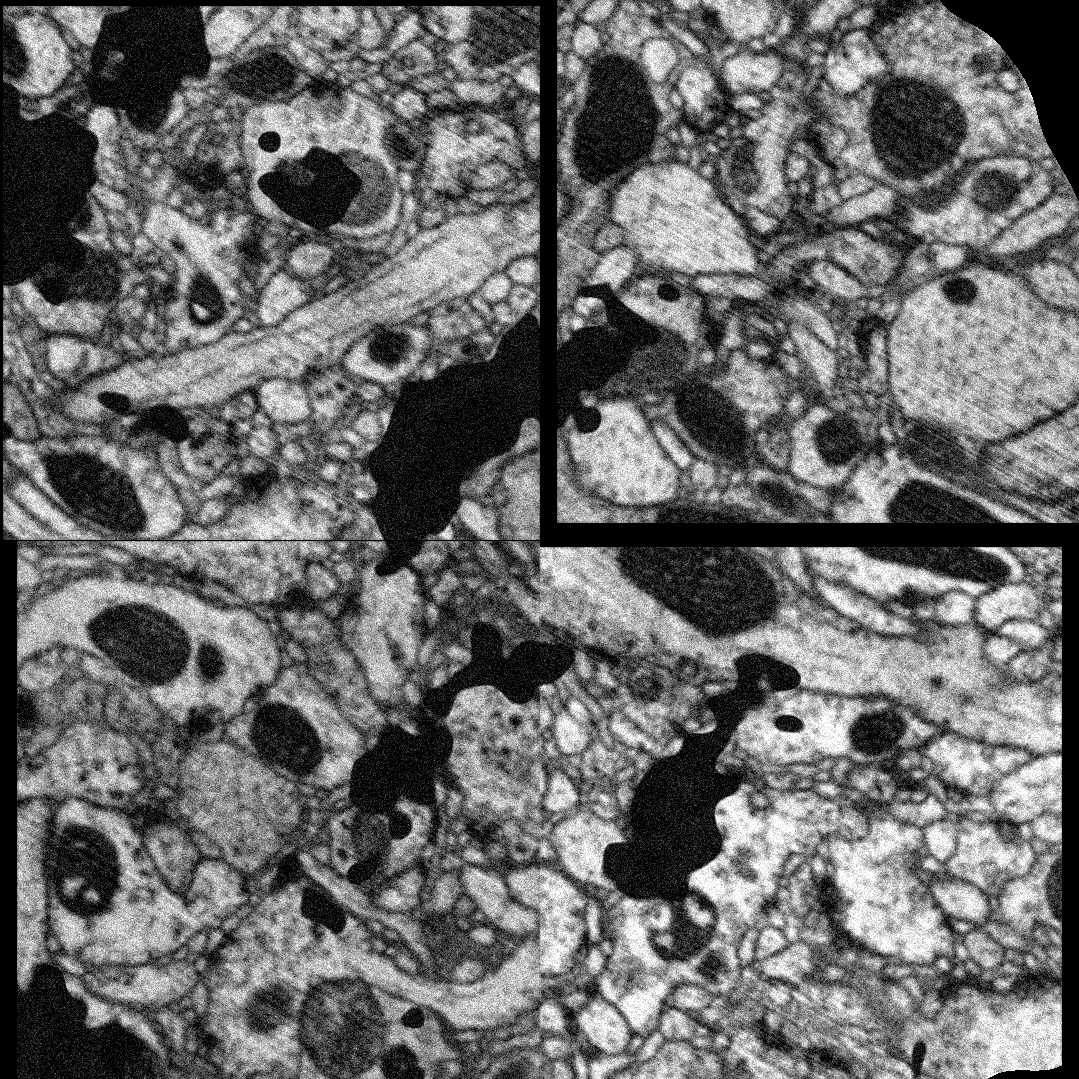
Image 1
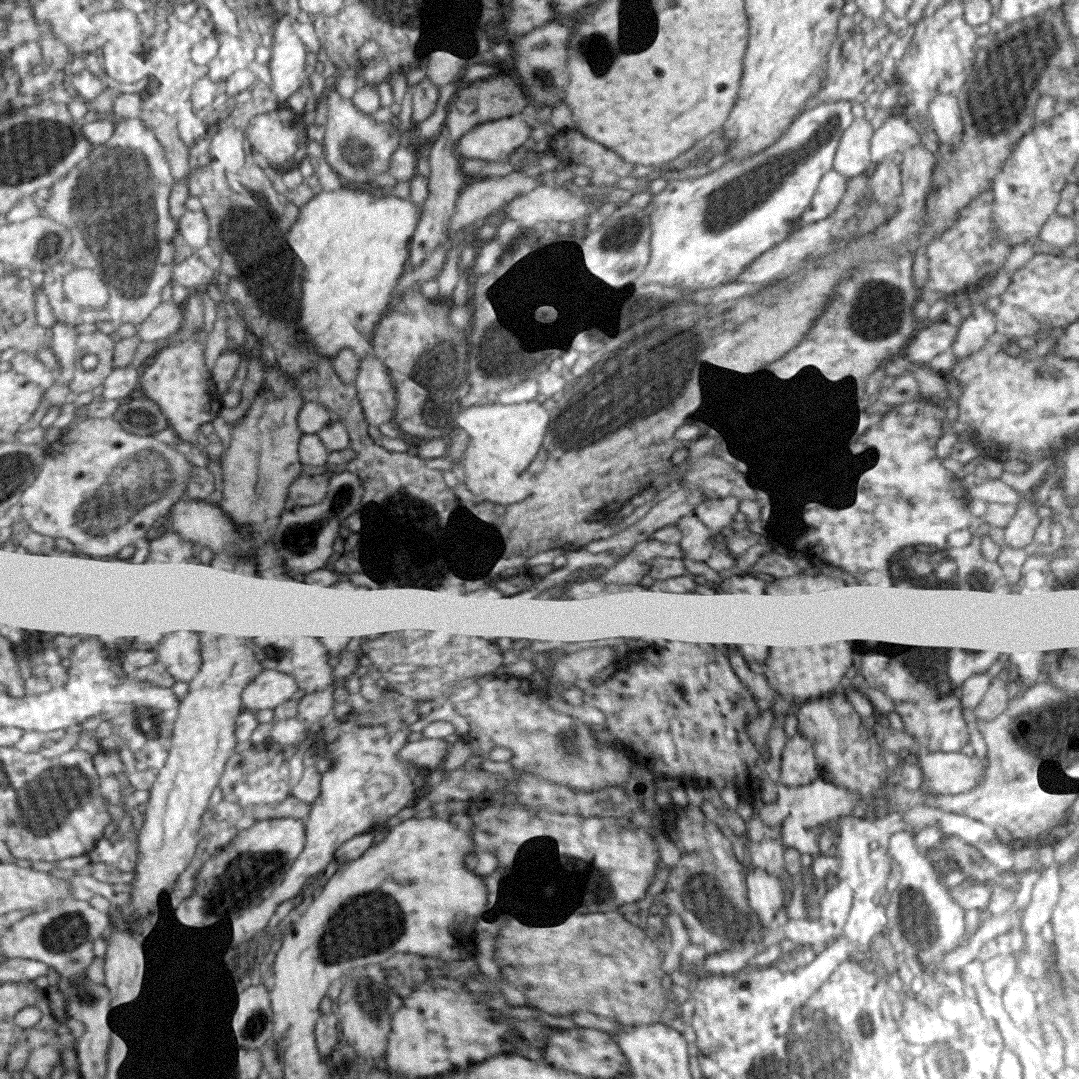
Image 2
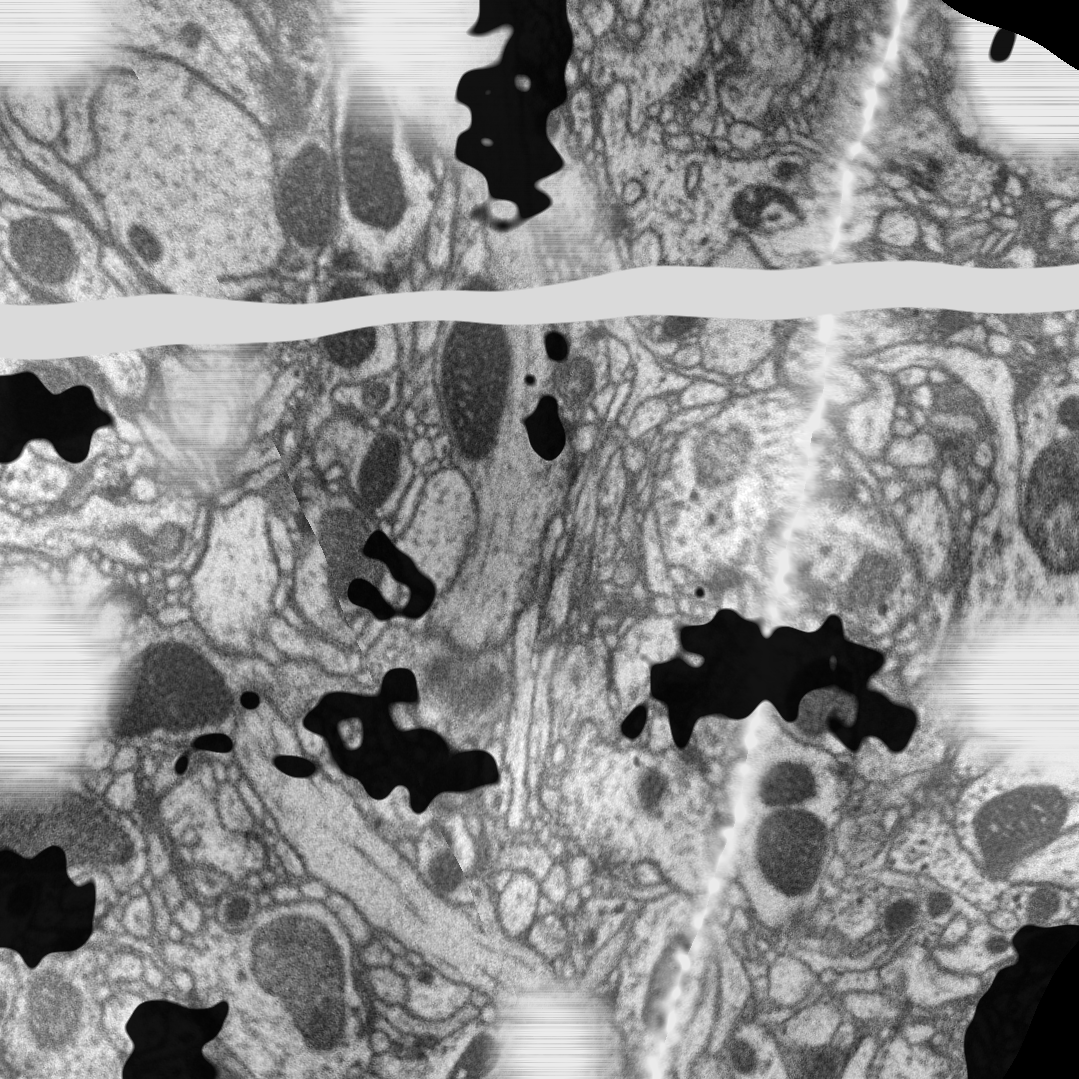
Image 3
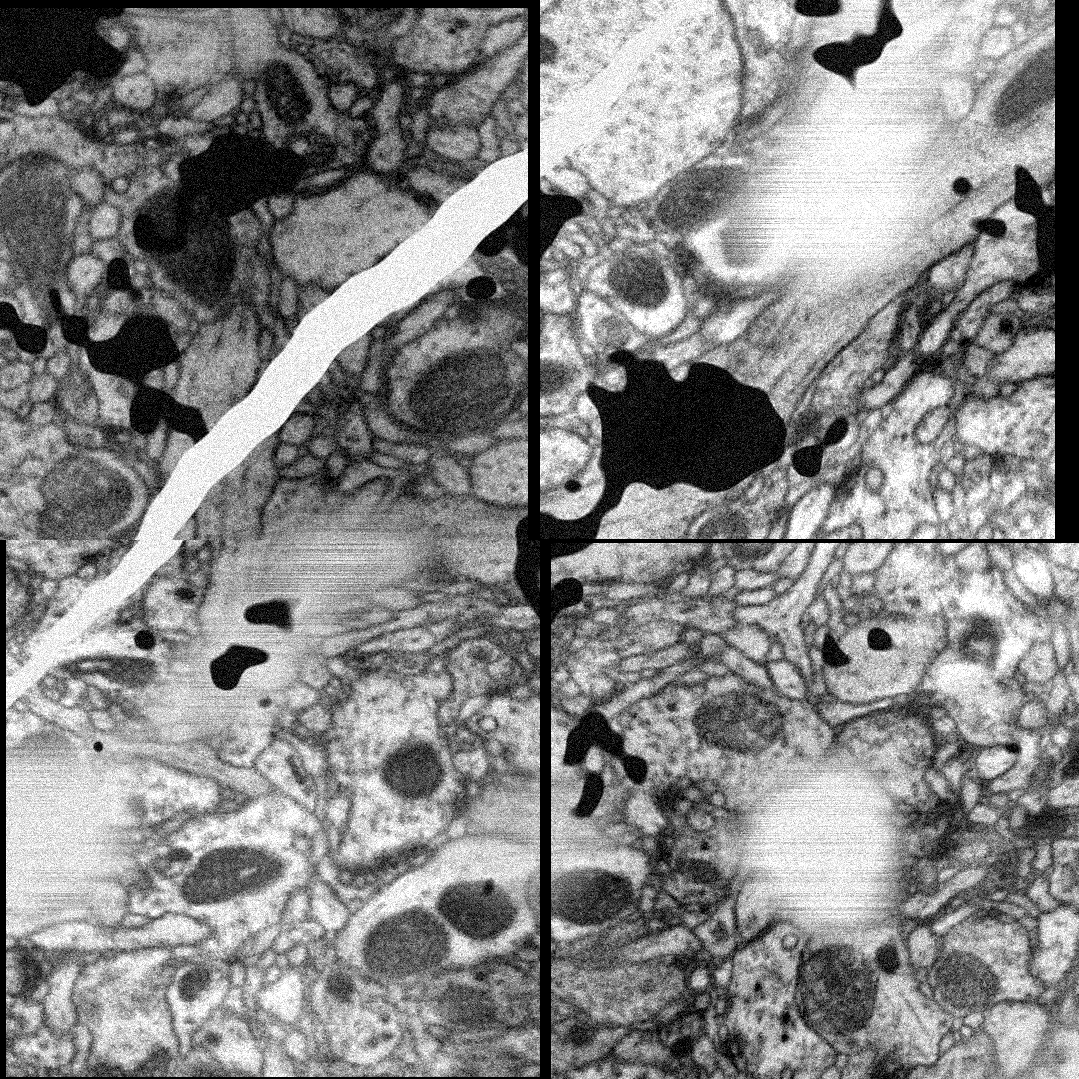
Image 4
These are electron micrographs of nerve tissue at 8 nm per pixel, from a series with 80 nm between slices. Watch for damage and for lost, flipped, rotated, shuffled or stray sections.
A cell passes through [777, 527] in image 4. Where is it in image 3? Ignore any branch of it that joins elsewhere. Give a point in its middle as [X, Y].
[620, 359]

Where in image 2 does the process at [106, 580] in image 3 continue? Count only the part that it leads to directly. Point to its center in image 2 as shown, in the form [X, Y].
[287, 68]

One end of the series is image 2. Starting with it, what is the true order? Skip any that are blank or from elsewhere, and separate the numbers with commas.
2, 1, 3, 4

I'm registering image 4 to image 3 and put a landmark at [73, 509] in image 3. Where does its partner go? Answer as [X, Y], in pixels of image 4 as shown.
[282, 44]

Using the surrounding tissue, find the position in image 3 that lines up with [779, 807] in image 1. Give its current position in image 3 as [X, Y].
[630, 172]

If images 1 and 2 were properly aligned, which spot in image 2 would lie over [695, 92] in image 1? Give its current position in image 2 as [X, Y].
[268, 139]

